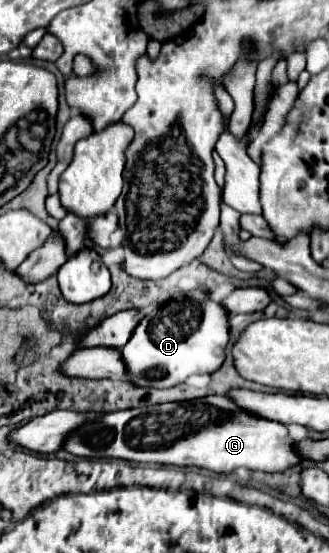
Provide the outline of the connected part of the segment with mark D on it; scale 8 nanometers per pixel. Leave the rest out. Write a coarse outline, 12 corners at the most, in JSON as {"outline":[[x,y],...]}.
{"outline":[[206,290],[142,318],[122,358],[170,388],[226,360],[230,314]]}

